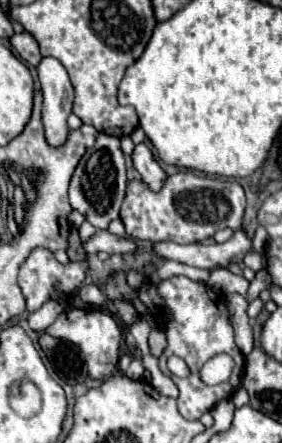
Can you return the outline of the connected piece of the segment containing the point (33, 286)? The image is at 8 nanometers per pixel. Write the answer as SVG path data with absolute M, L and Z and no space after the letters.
M34 249L26 263L22 263L18 273L20 289L26 297L26 309L40 309L52 295L54 289L72 293L84 283L88 263L68 263L60 265L52 251Z

